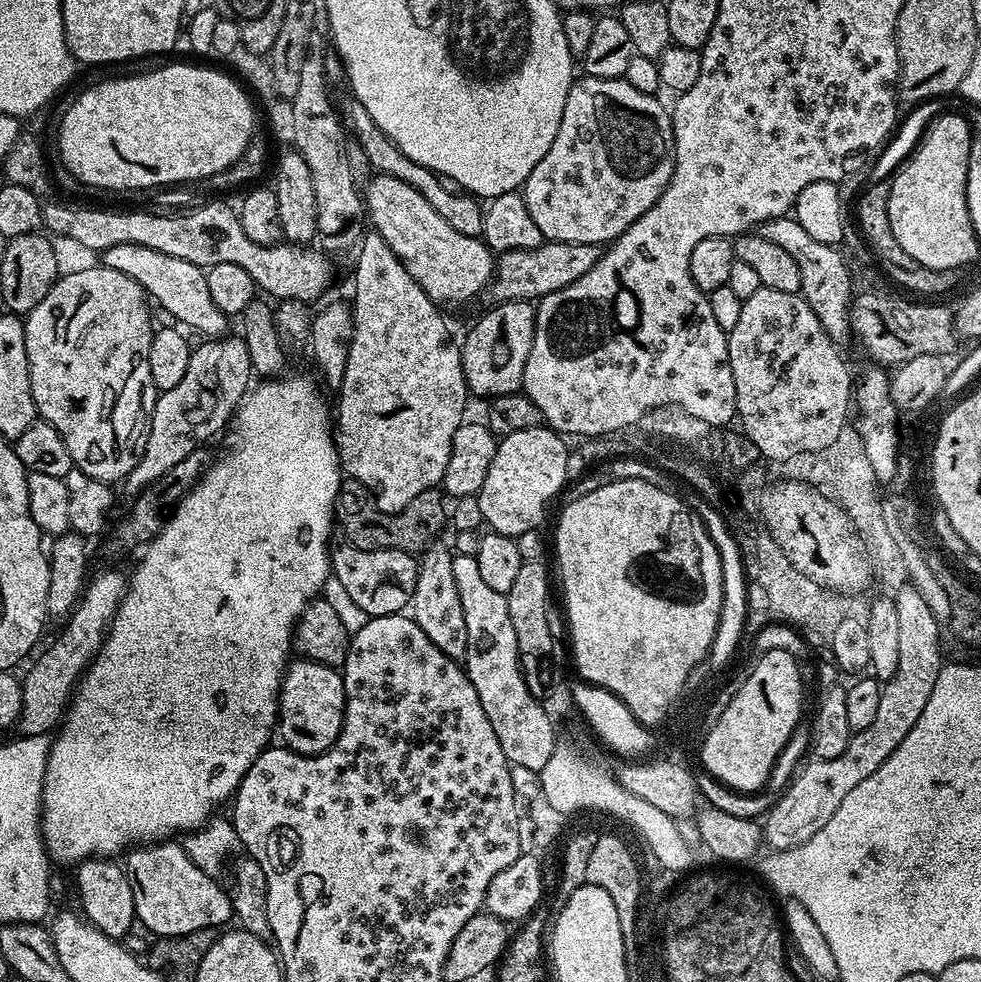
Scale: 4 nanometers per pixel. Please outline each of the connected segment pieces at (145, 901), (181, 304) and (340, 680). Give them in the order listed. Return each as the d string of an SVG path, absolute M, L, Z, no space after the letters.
M157 842L147 846L137 846L127 853L128 864L123 865L128 875L130 890L134 894L136 919L145 924L157 937L189 934L203 928L219 929L220 924L233 919L232 898L227 891L219 888L217 881L208 876L191 861L180 842Z
M123 244L105 250L102 264L110 270L118 270L118 274L126 274L126 278L134 278L134 282L138 282L138 286L142 286L155 303L157 300L161 304L159 307L163 311L174 314L177 325L192 328L188 330L205 338L220 338L229 331L229 317L218 310L218 306L214 306L214 298L210 298L205 269L194 266L194 262L162 254L162 250L150 250L150 246Z
M296 658L284 669L284 681L280 687L280 711L278 713L278 736L281 736L283 747L303 756L317 756L338 738L344 725L344 677L339 671L313 660Z

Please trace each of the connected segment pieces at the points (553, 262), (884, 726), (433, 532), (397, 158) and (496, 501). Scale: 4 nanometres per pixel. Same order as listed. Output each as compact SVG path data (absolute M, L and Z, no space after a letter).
M549 240L539 244L534 250L510 250L499 253L494 264L494 275L490 281L490 293L493 301L529 301L538 302L546 294L554 294L554 290L562 290L562 286L570 286L570 282L578 282L594 262L598 262L602 248L599 244L575 244L574 242L554 242Z
M904 583L895 589L894 599L898 606L898 670L895 678L883 685L878 715L866 730L851 733L849 745L838 758L809 759L793 775L788 787L762 820L762 840L769 849L797 848L814 838L814 834L830 822L834 810L842 806L842 798L846 798L862 778L870 778L870 774L874 774L882 762L898 750L902 738L914 730L914 722L918 722L922 710L926 710L926 702L930 702L930 693L934 690L934 682L938 682L942 667L942 624L932 616L925 598L912 584Z
M344 478L336 496L334 520L339 531L340 528L344 531L343 539L358 550L402 550L420 554L446 528L446 496L439 487L434 487L414 498L414 502L400 512L383 512L378 510L372 493L362 486L362 482Z
M356 106L353 109L352 128L356 131L353 132L354 138L365 148L373 169L394 170L395 175L402 180L407 180L410 186L414 186L414 190L422 193L430 202L430 206L434 206L434 210L438 210L438 214L442 214L442 218L446 218L446 222L450 222L450 226L454 226L454 230L458 230L467 236L480 236L482 222L484 221L481 201L465 194L463 191L453 190L437 173L418 166L418 162L410 162L410 158L406 158L394 146L394 142L390 142L390 138L386 138L382 134L382 130L378 130L378 126L370 118L370 114L366 114L364 108Z
M547 426L518 430L518 434L505 436L497 443L494 462L490 462L490 470L486 473L486 482L482 482L482 490L478 494L484 524L491 531L501 532L503 536L515 538L521 536L523 532L535 532L541 527L540 523L544 520L544 511L547 510L548 503L560 491L561 495L569 483L566 474L566 458L570 448L564 443L566 443L565 437Z

